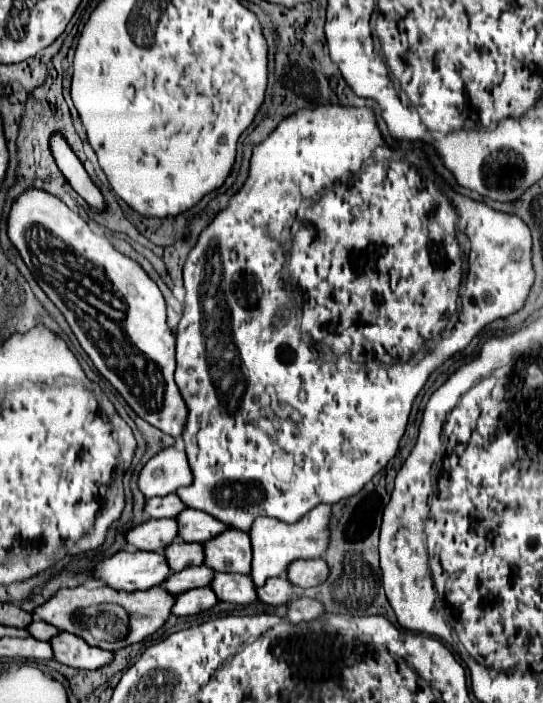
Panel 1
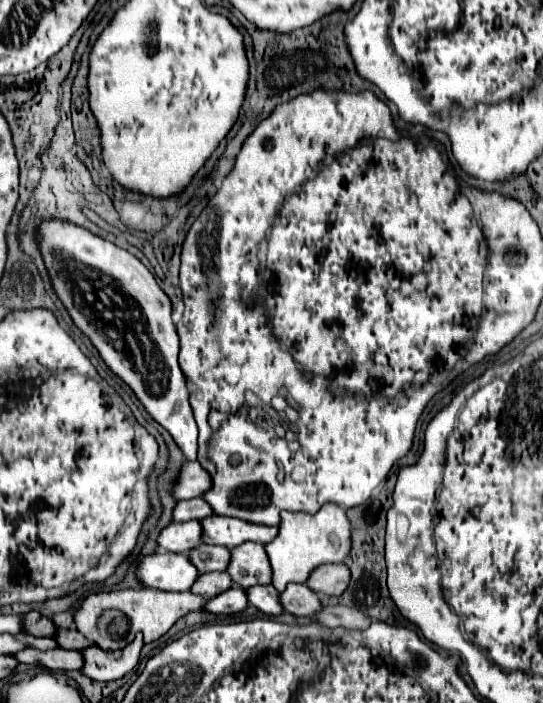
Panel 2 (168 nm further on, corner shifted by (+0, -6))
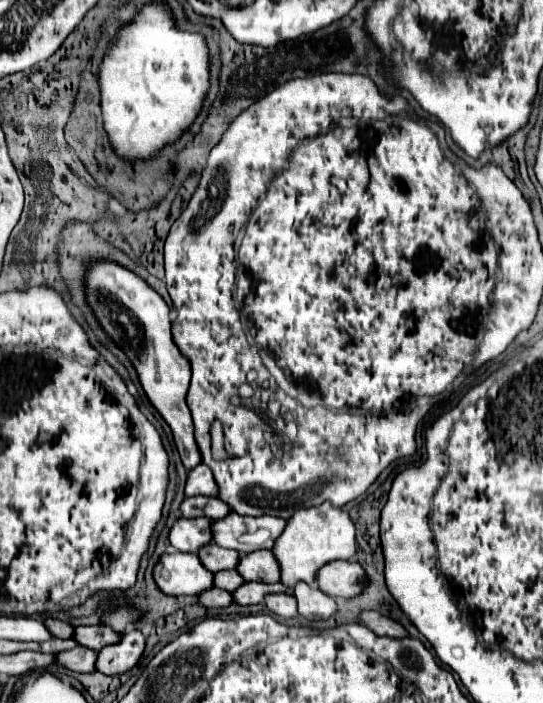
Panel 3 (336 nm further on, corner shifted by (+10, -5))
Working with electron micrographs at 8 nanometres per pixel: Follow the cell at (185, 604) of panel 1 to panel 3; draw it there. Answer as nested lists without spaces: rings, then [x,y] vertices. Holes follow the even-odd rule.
[[[244,582],[234,590],[234,604],[248,606],[248,604],[260,604],[266,594],[270,592],[286,592],[292,594],[292,588],[286,588],[282,584],[262,584],[262,582]]]

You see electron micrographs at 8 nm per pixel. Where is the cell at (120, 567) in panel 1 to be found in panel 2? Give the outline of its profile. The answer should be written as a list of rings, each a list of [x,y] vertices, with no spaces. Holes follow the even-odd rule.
[[[154,553],[144,557],[138,567],[138,579],[152,589],[160,591],[190,591],[200,571],[188,559],[188,555],[178,553]]]

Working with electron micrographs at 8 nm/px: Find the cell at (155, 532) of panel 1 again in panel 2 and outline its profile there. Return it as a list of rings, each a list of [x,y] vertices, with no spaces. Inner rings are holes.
[[[186,521],[186,523],[170,523],[162,529],[158,537],[158,547],[172,553],[188,553],[200,545],[202,523]]]

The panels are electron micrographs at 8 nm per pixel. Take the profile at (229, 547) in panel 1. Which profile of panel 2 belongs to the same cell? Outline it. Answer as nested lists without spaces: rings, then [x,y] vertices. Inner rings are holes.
[[[244,543],[232,549],[232,563],[228,565],[228,573],[232,575],[234,583],[244,589],[254,585],[270,585],[272,567],[264,545]]]

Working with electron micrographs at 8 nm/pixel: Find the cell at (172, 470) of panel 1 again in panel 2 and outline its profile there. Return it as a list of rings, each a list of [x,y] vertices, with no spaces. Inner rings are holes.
[[[188,461],[182,467],[178,485],[174,487],[176,499],[194,499],[202,497],[208,489],[212,487],[212,477],[210,473],[198,463],[198,461]]]

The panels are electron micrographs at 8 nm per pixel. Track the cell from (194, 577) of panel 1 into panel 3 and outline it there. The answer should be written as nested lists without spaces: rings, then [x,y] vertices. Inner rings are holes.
[[[224,570],[224,572],[218,572],[214,574],[214,586],[216,588],[222,588],[222,590],[236,590],[240,584],[244,584],[242,576],[236,572],[236,570]]]

